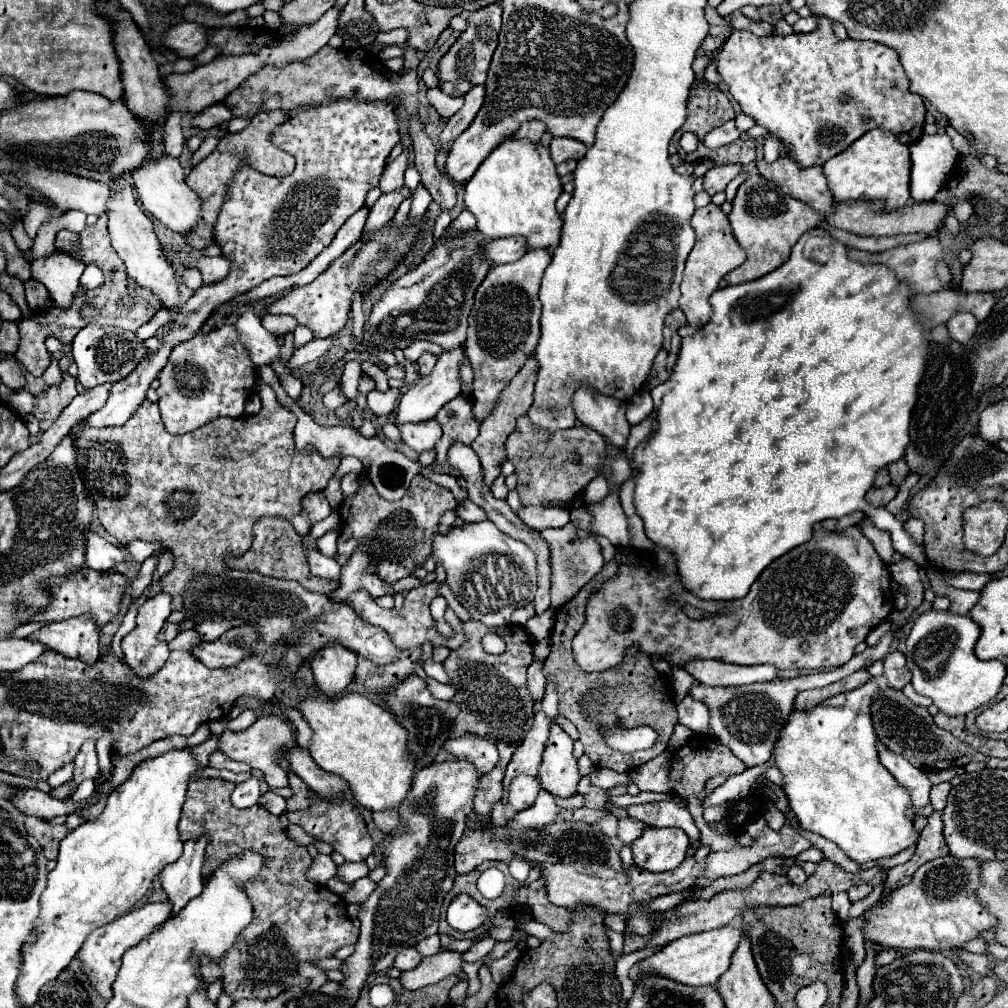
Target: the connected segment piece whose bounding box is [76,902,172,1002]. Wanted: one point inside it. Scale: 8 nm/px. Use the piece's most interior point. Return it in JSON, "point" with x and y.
{"point":[100,954]}

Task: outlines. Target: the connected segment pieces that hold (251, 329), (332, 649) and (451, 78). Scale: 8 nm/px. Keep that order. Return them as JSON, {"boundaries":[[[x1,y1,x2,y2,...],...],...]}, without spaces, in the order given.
{"boundaries":[[[246,312,236,320,236,332,242,340,242,346,250,350,250,360,256,366,270,364,272,360,280,358,280,346,276,344,276,336,272,336,254,312]],[[338,642,326,644,314,654,312,660,314,680,326,696,336,696,346,690,346,686,354,678,356,658,358,656,350,648]],[[490,4,468,18,468,28,460,34,460,38,454,42,454,46,442,56,440,60,440,90,448,96,464,96,470,88,486,82,486,72,494,54,494,48,498,44,498,32,502,22,502,6]]]}

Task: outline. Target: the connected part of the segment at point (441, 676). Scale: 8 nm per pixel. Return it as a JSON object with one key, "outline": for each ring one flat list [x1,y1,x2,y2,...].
{"outline":[[428,658,422,666,424,666,424,672,426,672,428,676,432,676,432,678,436,678,438,682,444,682,444,684,448,682,448,676,446,676,442,664,438,664,438,662,434,662,432,658]]}

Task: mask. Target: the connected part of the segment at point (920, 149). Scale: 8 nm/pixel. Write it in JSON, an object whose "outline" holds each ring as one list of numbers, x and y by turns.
{"outline":[[948,134,922,136,910,144,912,152,912,200,932,200,946,186,950,168,956,162,958,152,954,150]]}

